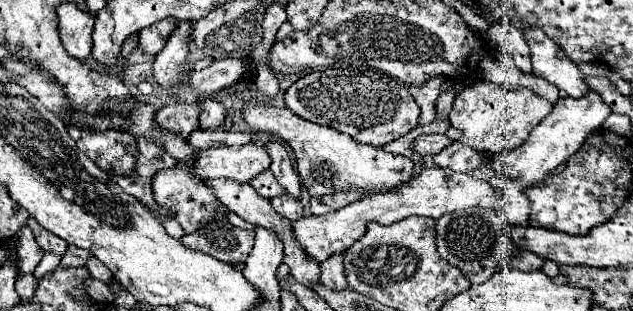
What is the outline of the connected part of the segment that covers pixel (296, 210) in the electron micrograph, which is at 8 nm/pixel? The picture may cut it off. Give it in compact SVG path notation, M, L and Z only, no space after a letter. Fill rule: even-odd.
M281 194L281 196L271 198L271 204L273 204L277 214L281 214L289 220L297 220L297 218L303 216L303 204L299 200L295 200L293 196L289 196L289 194Z

